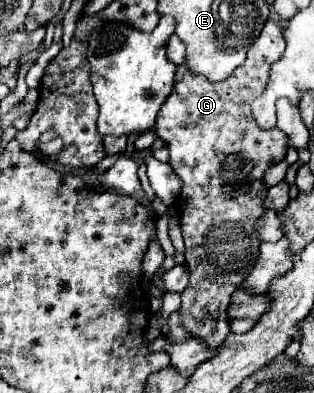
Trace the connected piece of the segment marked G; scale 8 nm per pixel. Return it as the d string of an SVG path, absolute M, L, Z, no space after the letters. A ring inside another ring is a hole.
M268 20L248 48L246 62L226 80L210 82L200 74L192 74L186 64L180 64L176 68L174 90L162 104L154 126L156 136L168 146L170 166L184 184L182 198L176 200L186 242L184 258L190 272L190 284L182 292L182 324L192 336L204 336L212 344L220 344L230 334L228 306L232 292L240 288L258 260L260 236L256 222L266 210L264 198L268 192L264 174L272 164L284 160L288 150L284 132L278 128L260 128L250 110L250 104L266 90L270 66L280 60L284 48L284 28ZM236 152L240 152L240 160L226 160Z

